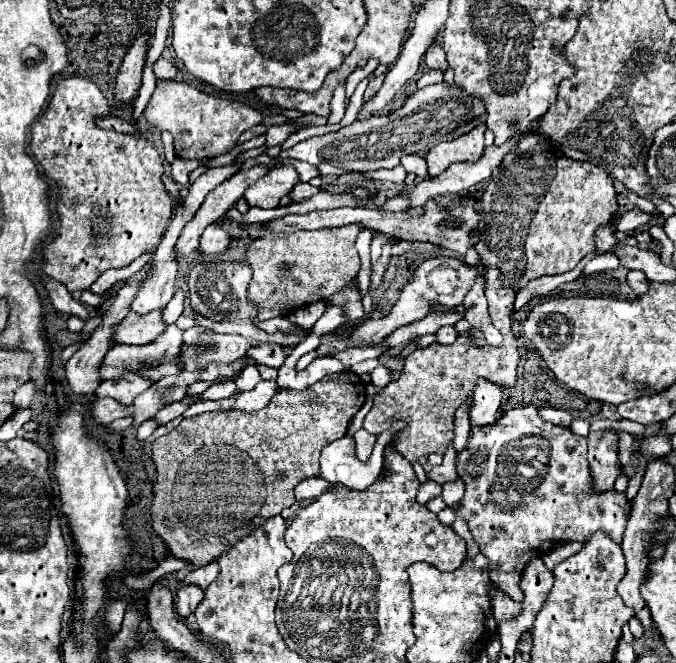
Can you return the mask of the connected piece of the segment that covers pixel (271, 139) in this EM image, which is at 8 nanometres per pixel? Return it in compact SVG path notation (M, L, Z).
M294 123L272 125L272 127L268 127L268 131L266 131L266 137L268 137L266 145L282 145L282 143L284 143L290 135L294 135L294 133L296 133Z

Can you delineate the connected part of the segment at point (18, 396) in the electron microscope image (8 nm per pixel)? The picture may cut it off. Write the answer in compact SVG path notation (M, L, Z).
M26 381L24 385L20 385L14 393L14 409L20 411L20 409L26 409L32 401L32 395L34 395L34 383Z

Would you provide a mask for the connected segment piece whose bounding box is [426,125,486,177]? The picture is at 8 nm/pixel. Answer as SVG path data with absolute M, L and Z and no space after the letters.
M478 125L458 139L444 141L444 143L438 143L436 147L432 147L426 155L430 177L440 175L450 163L476 161L484 153L484 131L486 131L486 127Z

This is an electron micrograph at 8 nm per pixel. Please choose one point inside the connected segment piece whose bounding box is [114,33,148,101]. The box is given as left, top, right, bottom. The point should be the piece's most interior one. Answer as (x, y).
(128, 80)

